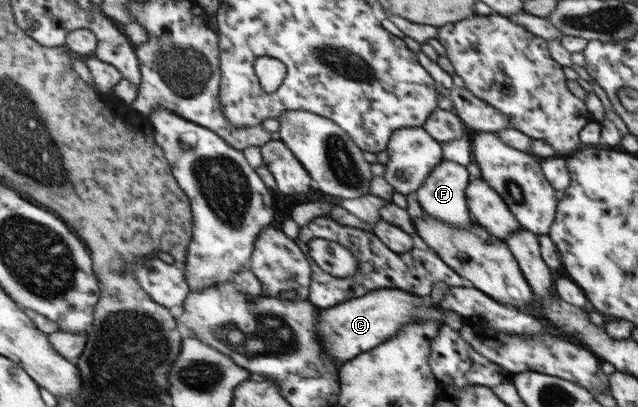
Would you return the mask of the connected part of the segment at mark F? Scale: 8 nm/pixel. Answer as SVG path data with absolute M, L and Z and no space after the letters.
M442 160L415 191L417 201L422 210L432 217L457 228L467 228L470 224L474 225L465 194L469 181L470 176L465 165L460 165L455 161Z

